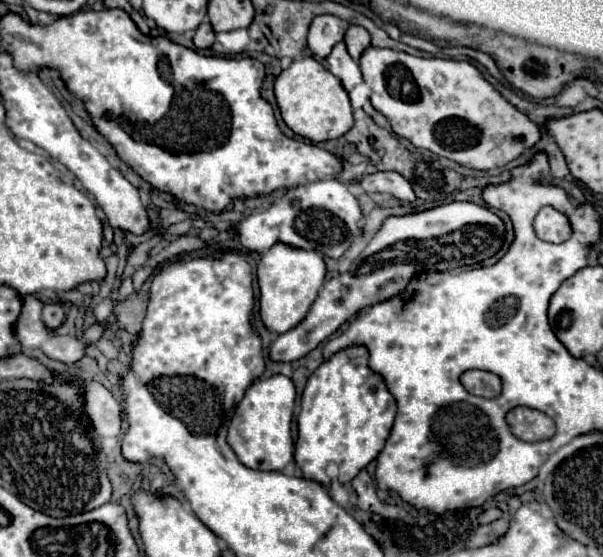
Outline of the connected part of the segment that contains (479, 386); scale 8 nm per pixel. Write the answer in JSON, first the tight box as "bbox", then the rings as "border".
{"bbox":[460,369,502,399],"border":[[[480,369],[464,371],[460,381],[468,393],[478,395],[478,397],[486,397],[486,399],[498,397],[500,389],[502,389],[502,381],[498,375],[488,373],[488,371],[480,371]]]}

